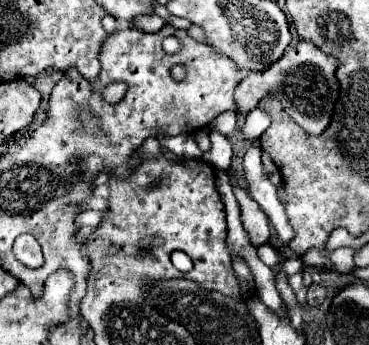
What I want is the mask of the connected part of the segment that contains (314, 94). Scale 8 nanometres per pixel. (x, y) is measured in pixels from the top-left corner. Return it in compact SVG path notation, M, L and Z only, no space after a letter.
M298 41L294 47L288 47L284 51L284 57L276 61L272 67L268 67L264 73L248 73L242 83L234 91L236 111L242 115L248 115L260 99L274 95L284 111L308 133L308 135L320 135L332 121L334 105L338 99L340 83L336 79L338 59L332 55L322 53L316 49L312 41Z

